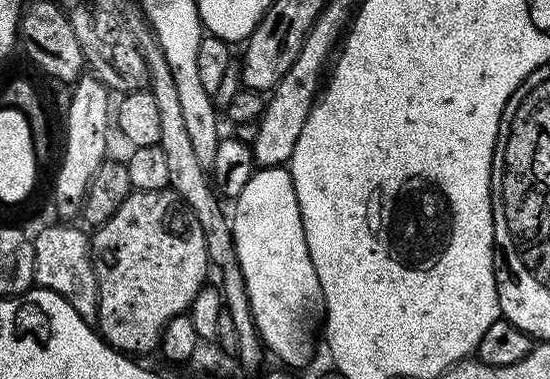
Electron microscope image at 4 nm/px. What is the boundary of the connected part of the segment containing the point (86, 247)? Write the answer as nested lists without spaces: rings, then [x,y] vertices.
[[[57,223],[61,225],[44,224],[39,235],[33,238],[33,246],[35,247],[35,275],[34,282],[44,289],[49,289],[61,295],[73,305],[73,309],[81,315],[87,322],[94,322],[97,318],[98,307],[98,281],[94,273],[94,267],[91,254],[91,241],[87,233],[75,227],[69,227],[67,223]]]

